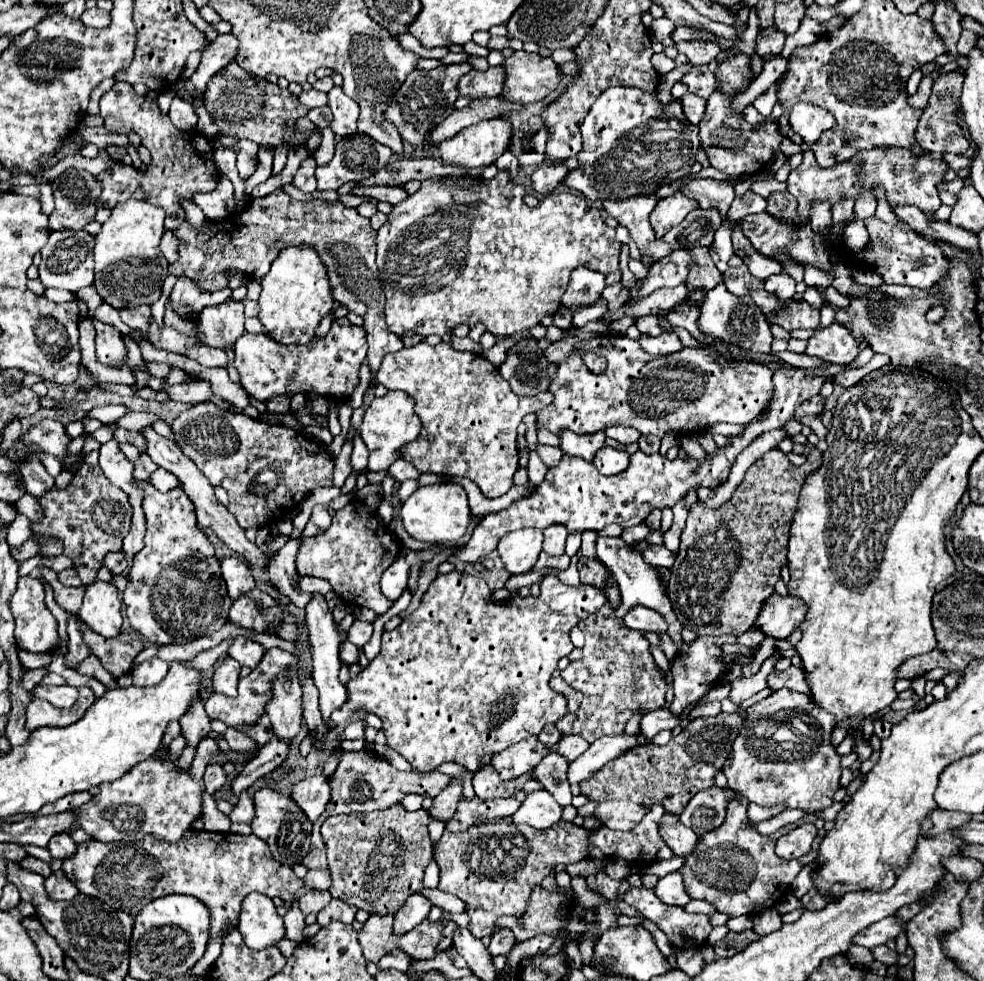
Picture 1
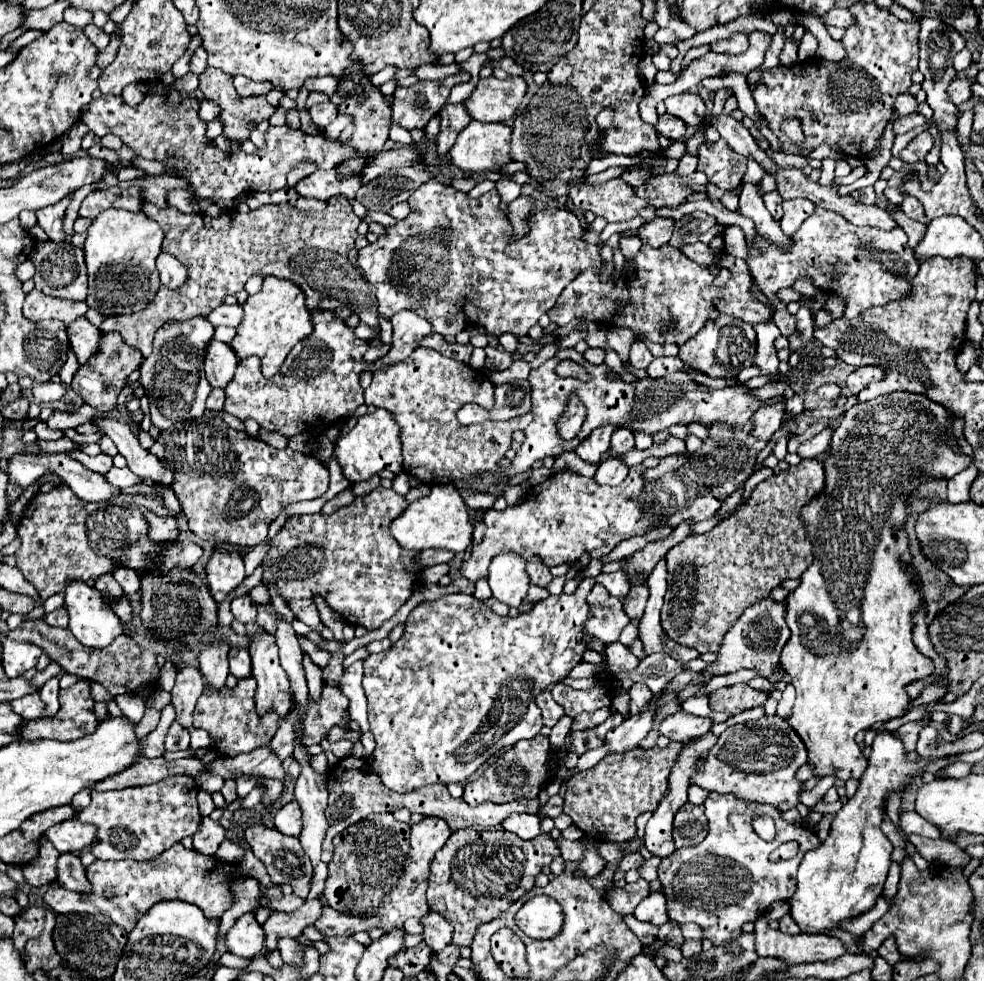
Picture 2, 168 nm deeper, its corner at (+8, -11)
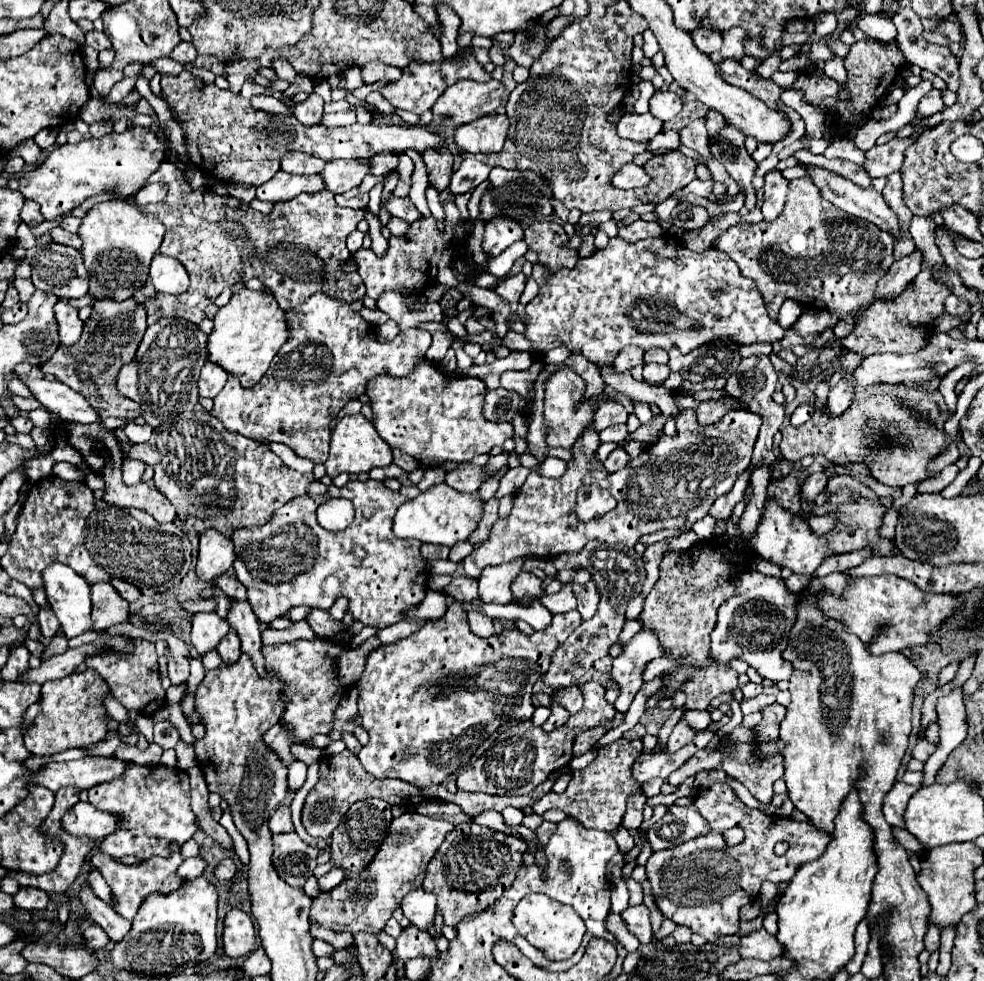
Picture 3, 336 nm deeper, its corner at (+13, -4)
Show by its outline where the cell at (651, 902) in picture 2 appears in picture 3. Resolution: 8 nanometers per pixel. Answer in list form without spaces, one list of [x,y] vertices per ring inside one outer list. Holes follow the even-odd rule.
[[[636,905],[636,907],[628,907],[622,913],[622,919],[628,923],[630,933],[634,933],[642,945],[652,943],[652,927],[650,927],[650,909],[646,905]]]

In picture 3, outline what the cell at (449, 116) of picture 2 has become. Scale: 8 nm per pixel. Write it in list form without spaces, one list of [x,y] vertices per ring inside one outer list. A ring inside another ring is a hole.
[[[442,147],[442,151],[424,151],[424,163],[428,167],[428,177],[440,191],[450,185],[452,177],[452,153]]]

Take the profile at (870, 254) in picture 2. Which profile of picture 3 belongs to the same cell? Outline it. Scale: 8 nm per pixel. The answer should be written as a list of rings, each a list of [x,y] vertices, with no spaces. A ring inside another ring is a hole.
[[[810,177],[790,181],[784,211],[776,221],[740,223],[724,231],[714,241],[714,247],[728,253],[738,263],[742,275],[756,283],[772,321],[778,321],[778,311],[784,299],[794,299],[802,305],[806,303],[808,307],[812,305],[818,309],[834,311],[848,321],[850,315],[856,315],[862,307],[874,301],[878,279],[882,279],[882,275],[886,275],[894,263],[894,245],[896,239],[890,235],[890,231],[882,231],[880,227],[874,227],[874,223],[846,215],[846,211],[838,211],[832,203],[826,203]]]

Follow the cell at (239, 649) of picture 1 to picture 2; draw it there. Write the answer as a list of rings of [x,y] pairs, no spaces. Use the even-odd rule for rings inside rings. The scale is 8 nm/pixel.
[[[231,648],[229,650],[229,670],[235,678],[251,676],[251,658],[247,648]]]

